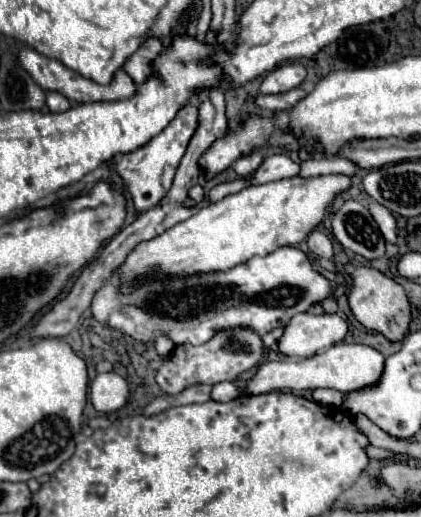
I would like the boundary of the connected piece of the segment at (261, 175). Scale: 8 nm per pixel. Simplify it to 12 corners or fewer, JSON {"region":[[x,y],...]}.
{"region":[[287,154],[263,160],[253,184],[293,178],[301,166]]}

